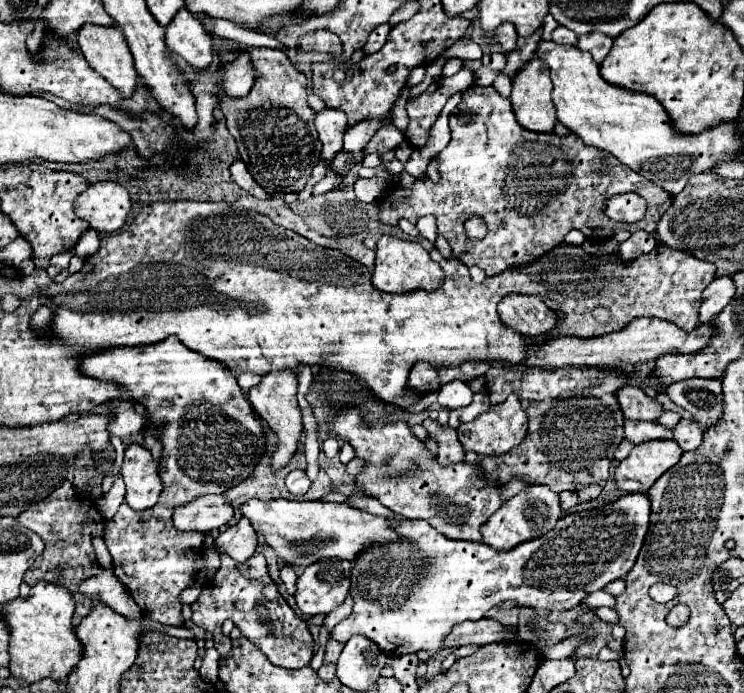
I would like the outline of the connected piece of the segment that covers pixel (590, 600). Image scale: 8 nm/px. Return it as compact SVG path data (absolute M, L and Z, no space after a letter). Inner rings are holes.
M599 590L599 592L593 592L593 594L585 596L581 604L587 604L589 608L599 608L599 606L609 606L609 608L613 608L613 606L615 606L615 598L613 598L611 594L607 594L607 592Z

